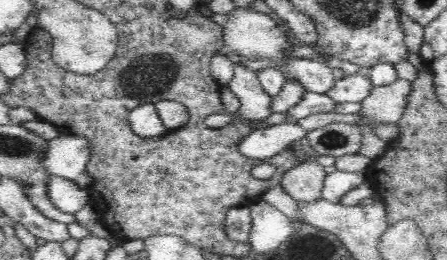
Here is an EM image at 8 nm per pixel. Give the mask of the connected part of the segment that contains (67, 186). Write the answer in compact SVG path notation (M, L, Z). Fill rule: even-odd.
M59 176L49 178L47 196L61 212L73 215L90 203L88 189L79 187L73 179Z

